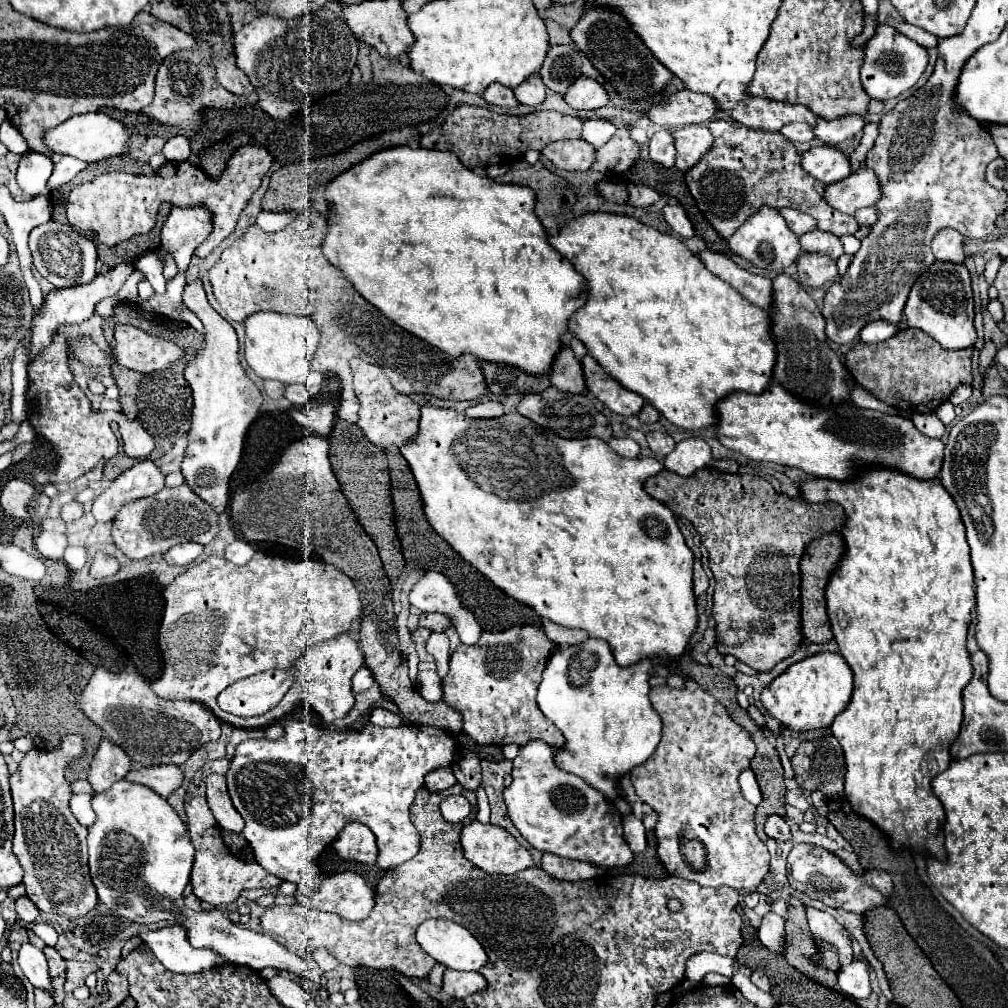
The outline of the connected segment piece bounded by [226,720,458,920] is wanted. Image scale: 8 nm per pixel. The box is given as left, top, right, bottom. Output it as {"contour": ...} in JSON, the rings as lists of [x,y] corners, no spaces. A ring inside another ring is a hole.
{"contour":[[[288,720],[284,724],[284,736],[278,740],[262,738],[240,742],[226,774],[226,782],[232,804],[246,822],[242,836],[252,846],[258,864],[264,866],[264,870],[270,874],[294,882],[298,886],[296,898],[300,904],[338,914],[346,920],[364,920],[374,908],[374,890],[354,872],[324,876],[316,866],[318,856],[346,824],[362,822],[378,838],[380,868],[390,870],[410,860],[420,846],[420,834],[410,822],[410,806],[414,802],[414,794],[424,786],[424,776],[430,770],[452,764],[456,756],[456,740],[450,732],[436,726],[376,728],[368,724],[362,732],[338,732],[330,728],[324,730],[310,726],[304,720]],[[308,780],[312,792],[312,814],[308,814]]]}

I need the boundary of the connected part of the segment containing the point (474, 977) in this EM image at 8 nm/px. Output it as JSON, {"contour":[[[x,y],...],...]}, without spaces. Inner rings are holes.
{"contour":[[[446,968],[444,972],[444,992],[452,998],[464,998],[482,990],[486,980],[478,972],[460,972]]]}

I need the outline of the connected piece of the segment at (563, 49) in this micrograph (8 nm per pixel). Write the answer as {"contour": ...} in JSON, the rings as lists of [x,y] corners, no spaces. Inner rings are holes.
{"contour":[[[552,46],[544,58],[540,76],[548,90],[566,94],[568,86],[582,76],[578,50],[574,46]]]}

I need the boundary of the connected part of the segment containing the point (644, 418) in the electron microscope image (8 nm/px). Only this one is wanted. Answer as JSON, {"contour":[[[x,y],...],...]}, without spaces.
{"contour":[[[644,404],[644,408],[640,410],[640,414],[638,414],[638,420],[642,422],[642,424],[654,424],[656,420],[658,420],[658,410],[654,408],[654,406],[650,406],[650,404]]]}

